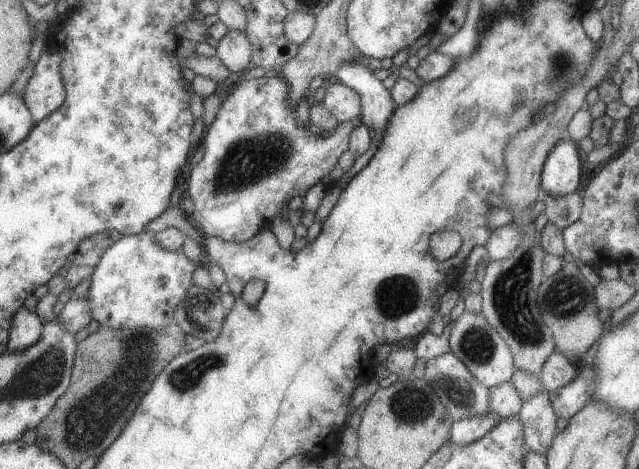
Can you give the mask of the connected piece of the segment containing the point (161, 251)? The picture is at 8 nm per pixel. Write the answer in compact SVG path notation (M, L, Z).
M145 231L132 236L121 236L101 256L95 271L91 276L91 285L87 295L90 314L101 326L114 330L149 329L163 330L175 321L174 313L177 304L185 297L187 290L196 285L193 282L193 271L198 264L187 257L182 249L165 249L154 236L153 232Z

